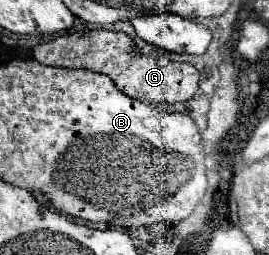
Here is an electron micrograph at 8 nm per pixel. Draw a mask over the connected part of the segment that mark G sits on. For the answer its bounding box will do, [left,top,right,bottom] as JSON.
[32,29,200,105]

